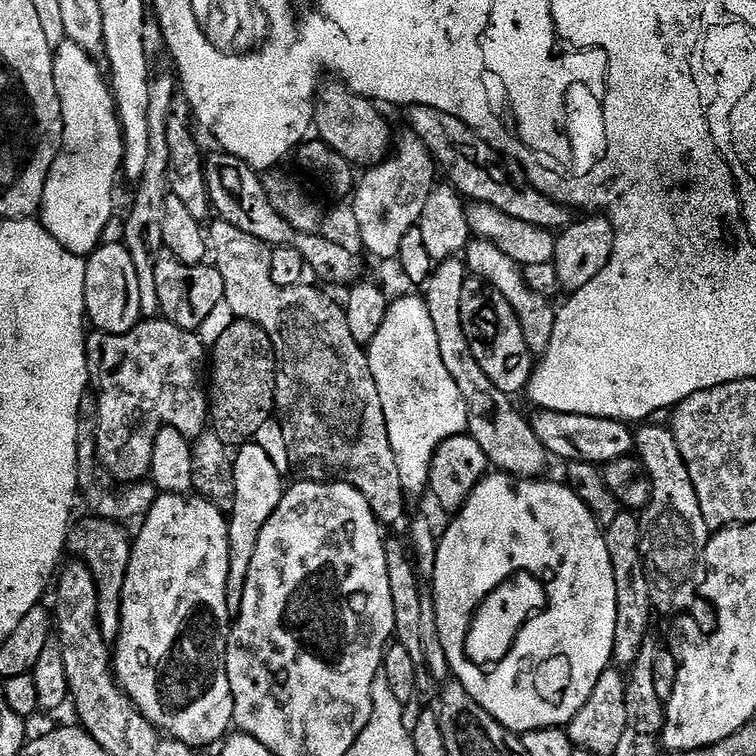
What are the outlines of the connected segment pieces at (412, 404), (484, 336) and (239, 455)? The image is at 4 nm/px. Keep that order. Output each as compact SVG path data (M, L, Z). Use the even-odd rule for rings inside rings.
M419 295L393 299L385 314L378 334L366 348L370 370L382 394L382 410L386 414L386 430L390 434L390 446L394 446L394 458L398 462L398 474L402 474L402 486L409 497L422 493L428 486L428 475L434 454L442 442L451 436L465 435L468 426L466 402L458 394L458 382L450 378L442 362L442 353L438 350L438 334L434 334L434 322L430 310Z
M468 278L464 281L462 330L466 330L466 342L470 342L474 358L478 358L478 366L482 366L486 378L490 378L498 390L517 394L527 389L534 369L534 353L526 346L526 338L522 338L522 326L518 326L518 318L514 310L510 310L510 302L506 302L498 290L483 280Z
M255 442L243 444L234 456L234 498L230 505L228 520L228 545L230 546L230 574L228 575L228 611L239 613L242 606L242 594L246 590L246 574L250 574L250 562L254 559L254 550L258 547L258 534L262 526L270 522L278 502L284 496L285 477L281 474L269 454Z

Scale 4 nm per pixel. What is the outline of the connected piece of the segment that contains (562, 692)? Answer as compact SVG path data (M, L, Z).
M489 474L485 476L481 480L480 485L472 491L471 498L464 503L464 507L459 512L451 517L451 520L452 525L445 530L444 536L442 532L437 543L437 565L434 566L430 589L433 594L433 602L436 604L438 634L441 635L442 647L446 652L446 658L448 659L451 675L454 677L455 683L461 684L466 690L466 694L470 694L470 698L474 698L474 702L478 702L478 706L482 706L482 710L486 710L486 714L493 716L501 726L510 729L511 732L523 734L533 732L534 730L542 730L543 728L564 728L586 706L586 702L594 693L594 686L598 684L598 678L613 663L614 626L618 622L618 590L614 586L614 566L610 566L610 550L606 550L606 542L604 541L601 525L597 524L596 520L592 517L592 511L580 501L580 495L572 491L567 483L551 484L548 478L517 478L507 474Z

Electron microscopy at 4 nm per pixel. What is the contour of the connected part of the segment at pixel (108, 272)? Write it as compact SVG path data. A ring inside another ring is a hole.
M101 243L100 247L87 257L86 298L84 311L89 325L97 332L121 336L141 323L139 308L138 275L134 261L123 243Z

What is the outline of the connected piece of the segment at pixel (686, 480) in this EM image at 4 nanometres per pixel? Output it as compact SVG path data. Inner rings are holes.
M654 423L635 433L635 451L652 483L650 502L642 510L640 556L644 560L653 609L672 618L687 613L691 609L688 607L698 600L698 573L702 568L710 530L706 526L706 518L702 518L702 506L698 506L698 494L690 482L690 470L686 470L686 462L682 462L671 427L659 428Z

